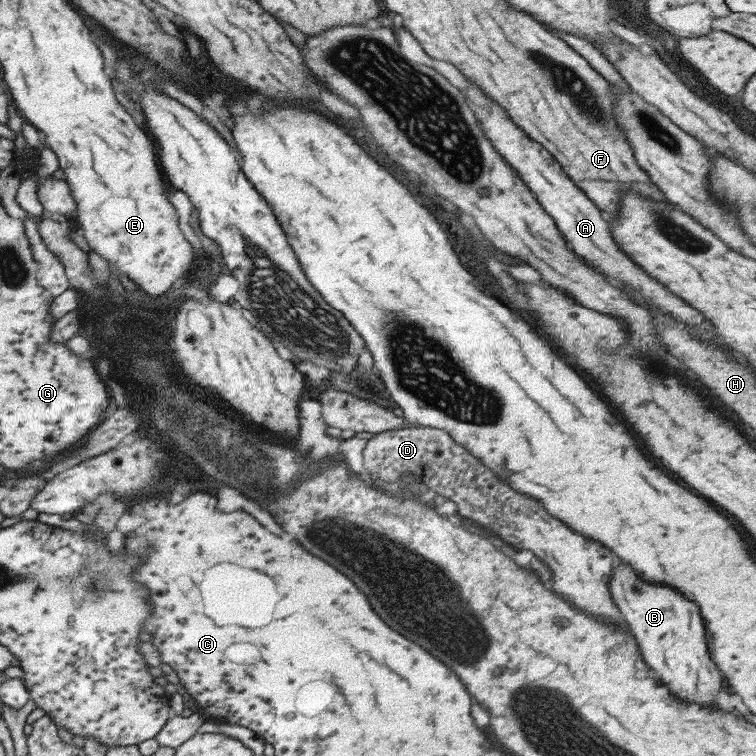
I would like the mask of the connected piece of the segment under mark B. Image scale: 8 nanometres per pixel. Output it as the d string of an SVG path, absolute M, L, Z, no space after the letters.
M623 561L613 567L607 586L613 604L621 612L628 631L639 646L643 660L663 680L663 684L671 688L671 694L679 696L681 700L711 704L713 694L722 685L723 676L707 652L699 608L669 585L645 582L631 565Z

